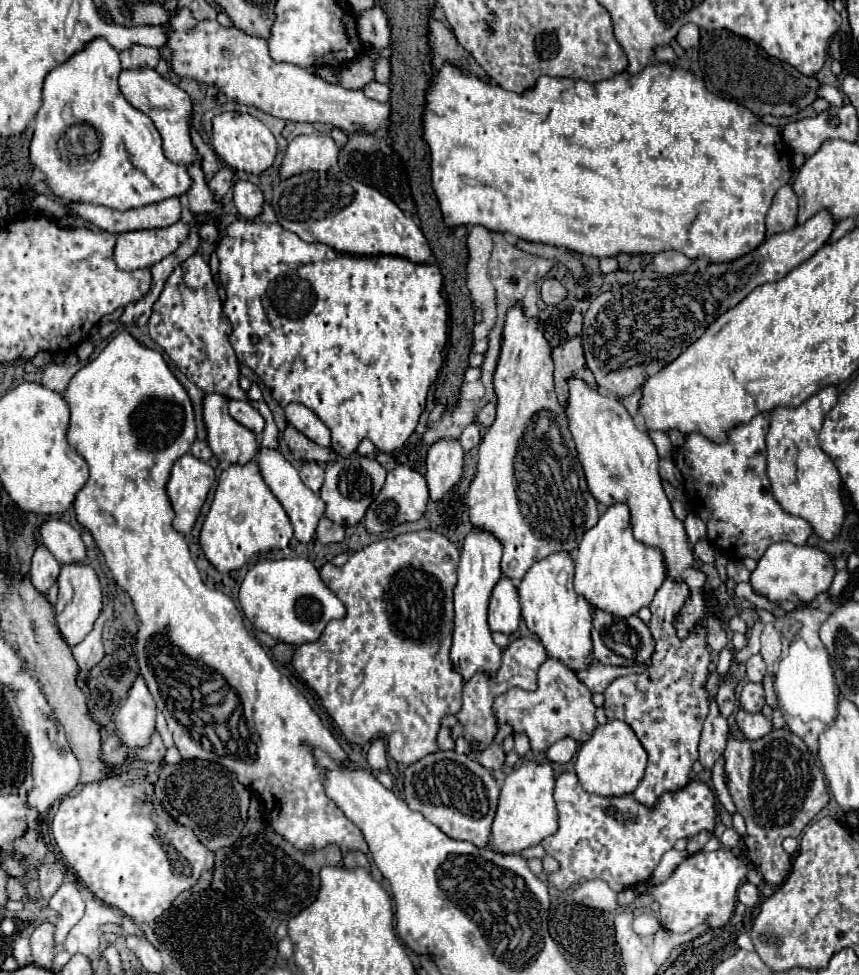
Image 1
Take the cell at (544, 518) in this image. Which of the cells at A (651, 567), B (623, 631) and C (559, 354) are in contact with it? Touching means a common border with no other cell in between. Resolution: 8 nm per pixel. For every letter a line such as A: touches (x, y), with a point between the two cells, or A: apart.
A: touches (587, 530)
B: apart
C: touches (554, 382)

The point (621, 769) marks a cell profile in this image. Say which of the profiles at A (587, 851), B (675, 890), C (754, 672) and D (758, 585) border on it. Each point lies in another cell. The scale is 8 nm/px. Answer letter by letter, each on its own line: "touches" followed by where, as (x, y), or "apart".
A: touches (593, 793)
B: apart
C: apart
D: apart

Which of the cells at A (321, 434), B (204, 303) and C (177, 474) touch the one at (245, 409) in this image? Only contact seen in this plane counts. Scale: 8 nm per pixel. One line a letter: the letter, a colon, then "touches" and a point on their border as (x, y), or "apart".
A: apart
B: touches (238, 399)
C: apart

